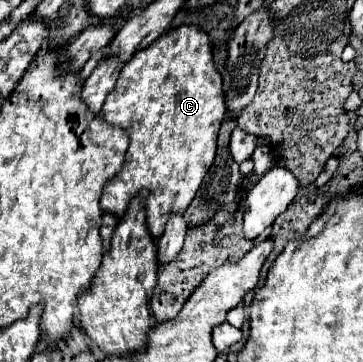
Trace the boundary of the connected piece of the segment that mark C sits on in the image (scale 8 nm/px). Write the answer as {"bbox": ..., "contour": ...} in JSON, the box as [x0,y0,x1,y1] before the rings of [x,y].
{"bbox":[100,25,224,239],"contour":[[[182,25],[136,53],[122,67],[102,107],[102,119],[124,129],[130,145],[122,171],[106,185],[100,197],[100,207],[106,213],[122,217],[130,201],[146,189],[146,225],[150,235],[158,239],[170,215],[186,211],[210,169],[224,113],[222,79],[214,67],[212,45],[204,31],[194,25]]]}

